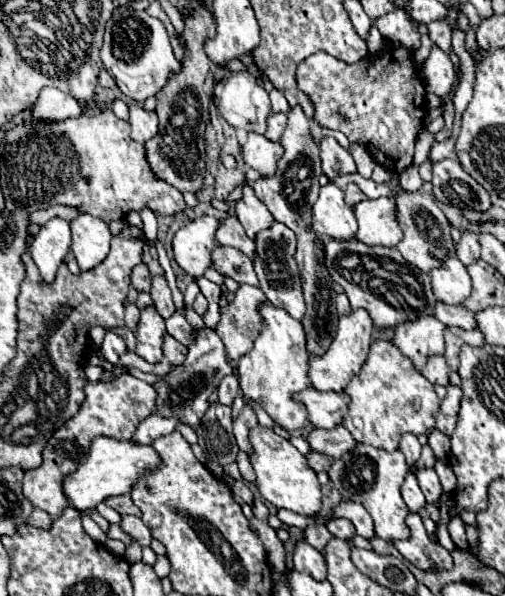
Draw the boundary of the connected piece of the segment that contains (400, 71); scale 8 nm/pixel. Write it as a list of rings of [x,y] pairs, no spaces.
[[[386,43],[384,51],[368,55],[354,65],[320,51],[298,65],[296,81],[298,89],[314,103],[314,117],[318,125],[338,129],[350,141],[374,147],[376,151],[370,155],[392,173],[402,173],[412,165],[396,163],[398,137],[416,139],[426,117],[426,91],[410,49]]]

